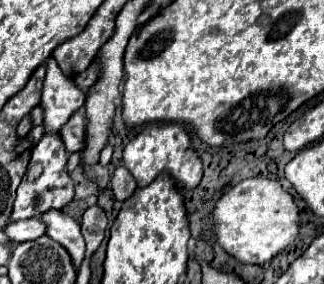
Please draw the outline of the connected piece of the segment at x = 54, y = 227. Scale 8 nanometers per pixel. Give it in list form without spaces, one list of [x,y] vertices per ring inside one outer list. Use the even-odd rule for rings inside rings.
[[[61,210],[43,212],[43,216],[39,220],[45,220],[47,236],[57,240],[59,244],[63,244],[67,248],[67,252],[71,254],[75,268],[79,268],[81,260],[85,258],[85,238],[81,234],[79,222],[75,222]]]

